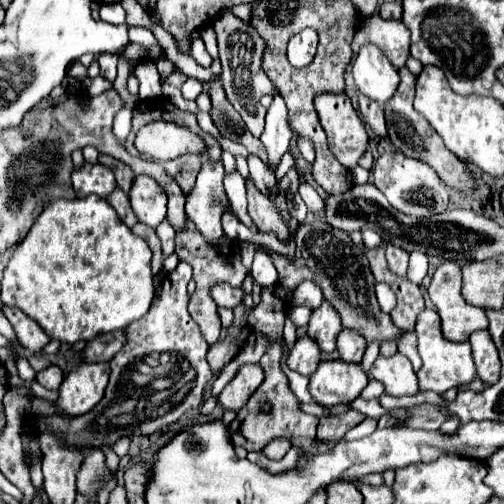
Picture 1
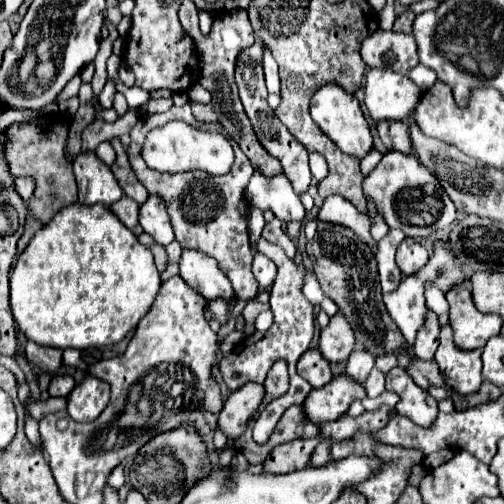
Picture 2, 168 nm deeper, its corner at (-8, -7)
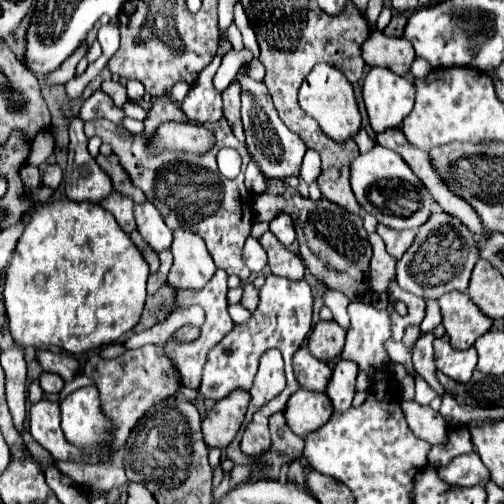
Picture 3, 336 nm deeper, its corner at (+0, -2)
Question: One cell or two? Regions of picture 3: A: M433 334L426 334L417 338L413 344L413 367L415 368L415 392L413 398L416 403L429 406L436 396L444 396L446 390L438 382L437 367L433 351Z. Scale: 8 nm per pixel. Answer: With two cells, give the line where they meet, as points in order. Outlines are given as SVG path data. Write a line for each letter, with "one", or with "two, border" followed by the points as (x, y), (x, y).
A: two, border (416, 373), (427, 384), (437, 395)

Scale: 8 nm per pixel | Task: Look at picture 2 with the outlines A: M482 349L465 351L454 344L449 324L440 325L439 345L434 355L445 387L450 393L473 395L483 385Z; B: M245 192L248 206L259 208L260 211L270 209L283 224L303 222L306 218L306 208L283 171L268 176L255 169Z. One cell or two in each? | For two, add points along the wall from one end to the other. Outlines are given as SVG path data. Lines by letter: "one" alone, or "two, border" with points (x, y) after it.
A: one
B: one

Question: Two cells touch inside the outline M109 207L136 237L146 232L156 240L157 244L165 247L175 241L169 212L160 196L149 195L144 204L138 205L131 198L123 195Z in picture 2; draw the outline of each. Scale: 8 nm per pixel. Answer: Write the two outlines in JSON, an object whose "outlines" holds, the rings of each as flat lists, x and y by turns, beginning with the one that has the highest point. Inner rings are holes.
{"outlines":[[[149,195,146,202,139,208,139,224,143,232,152,236,157,244,167,246,175,241,175,235,171,224,166,203,158,195]],[[123,195,120,200,117,200,112,204,110,210,118,216,120,221,129,228,136,237,141,236,143,233,143,228,140,227,139,224,139,208,137,202,133,201,128,196]]]}

